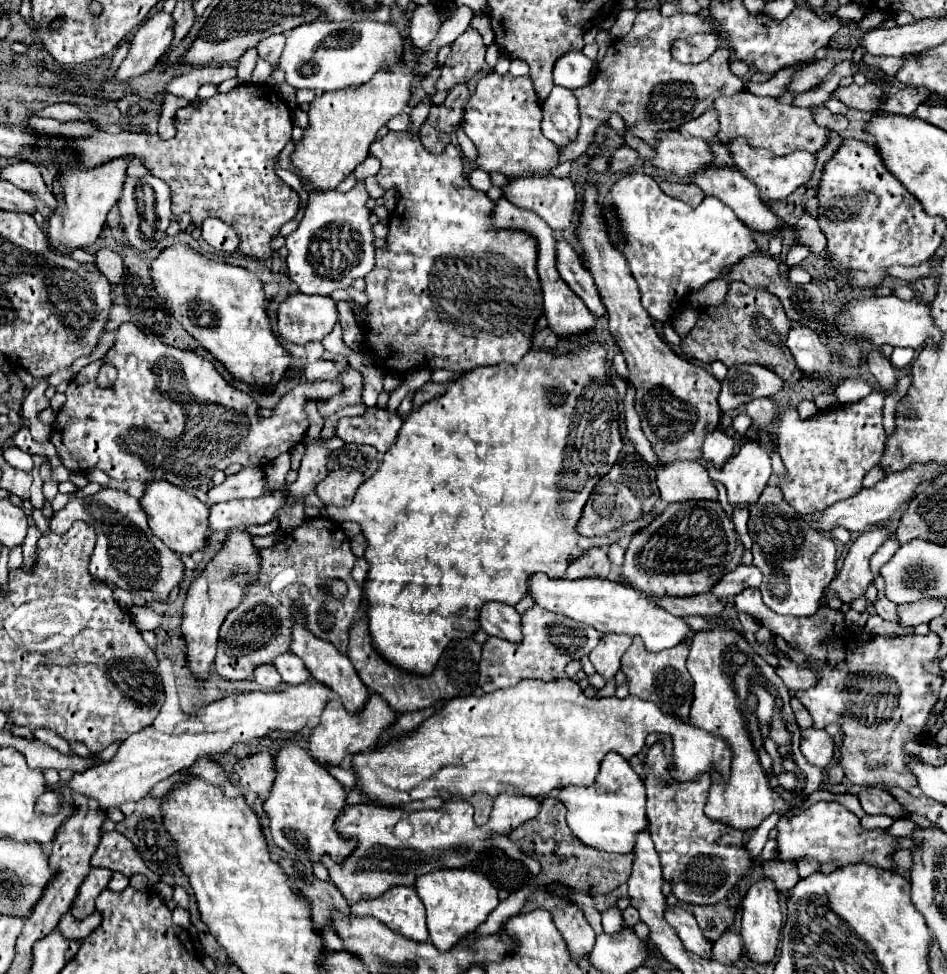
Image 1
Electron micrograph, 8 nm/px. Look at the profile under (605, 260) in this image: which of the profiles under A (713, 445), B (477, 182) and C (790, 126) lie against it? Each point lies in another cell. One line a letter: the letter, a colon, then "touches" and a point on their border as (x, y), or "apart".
A: touches (703, 442)
B: apart
C: apart

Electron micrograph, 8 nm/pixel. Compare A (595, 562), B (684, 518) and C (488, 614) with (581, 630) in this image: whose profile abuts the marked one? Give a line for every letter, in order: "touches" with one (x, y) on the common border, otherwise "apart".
A: apart
B: apart
C: touches (511, 641)

